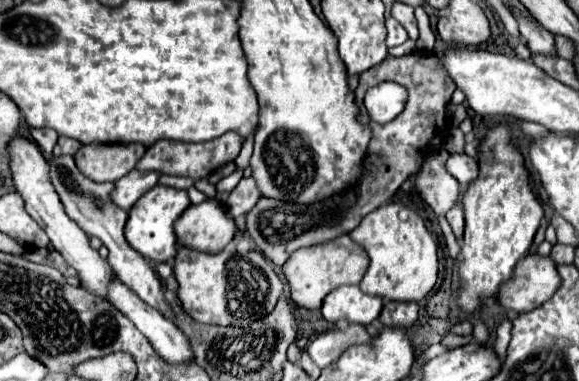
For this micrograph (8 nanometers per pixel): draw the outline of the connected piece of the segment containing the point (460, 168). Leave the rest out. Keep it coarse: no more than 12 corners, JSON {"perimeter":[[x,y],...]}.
{"perimeter":[[451,154],[447,170],[469,186],[479,176],[477,160]]}

